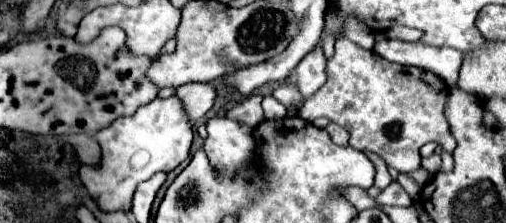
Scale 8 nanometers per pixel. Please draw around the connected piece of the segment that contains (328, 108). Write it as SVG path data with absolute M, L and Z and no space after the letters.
M339 37L333 57L327 59L325 73L325 85L313 97L305 99L299 115L311 123L317 117L327 117L345 127L351 135L349 145L353 149L375 151L389 167L411 173L413 169L421 169L419 149L425 143L437 141L445 151L457 147L445 121L447 85L433 71L391 63L375 51L365 51L349 39Z

